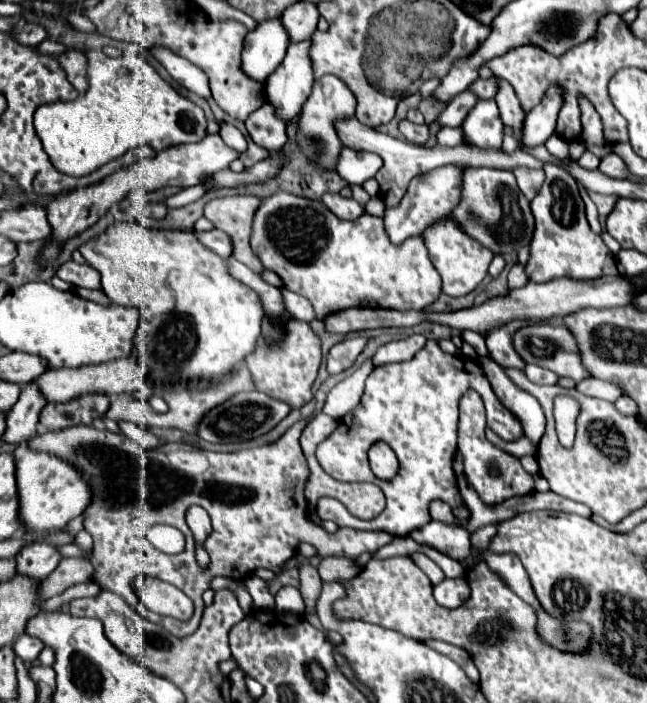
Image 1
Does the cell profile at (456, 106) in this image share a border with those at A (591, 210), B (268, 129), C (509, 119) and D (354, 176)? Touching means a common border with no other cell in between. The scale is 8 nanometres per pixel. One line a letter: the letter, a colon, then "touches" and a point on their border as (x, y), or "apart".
A: apart
B: apart
C: apart
D: apart

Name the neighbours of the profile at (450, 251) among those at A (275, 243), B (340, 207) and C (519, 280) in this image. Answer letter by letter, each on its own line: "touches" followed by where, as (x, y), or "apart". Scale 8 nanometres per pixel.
A: touches (432, 262)
B: apart
C: apart

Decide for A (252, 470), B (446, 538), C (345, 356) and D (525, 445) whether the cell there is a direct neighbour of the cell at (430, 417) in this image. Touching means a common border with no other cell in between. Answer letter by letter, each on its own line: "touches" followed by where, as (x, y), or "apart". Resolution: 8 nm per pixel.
A: touches (368, 529)
B: touches (419, 528)
C: apart
D: touches (503, 438)

